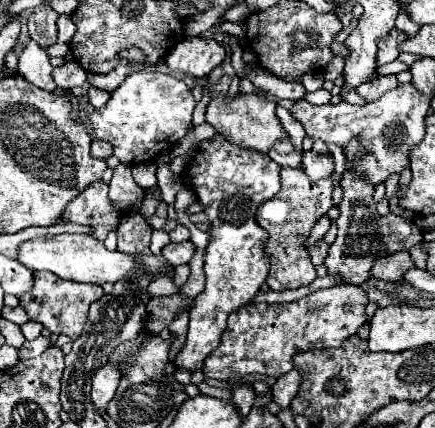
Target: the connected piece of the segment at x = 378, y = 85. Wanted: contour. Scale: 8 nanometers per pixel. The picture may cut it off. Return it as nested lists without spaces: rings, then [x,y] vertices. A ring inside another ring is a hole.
[[[389,74],[389,76],[379,76],[379,78],[371,80],[371,82],[363,82],[363,84],[359,84],[355,90],[357,90],[357,94],[359,94],[365,102],[375,102],[375,100],[379,100],[385,92],[393,90],[395,86],[397,86],[397,80],[395,80],[393,74]]]

